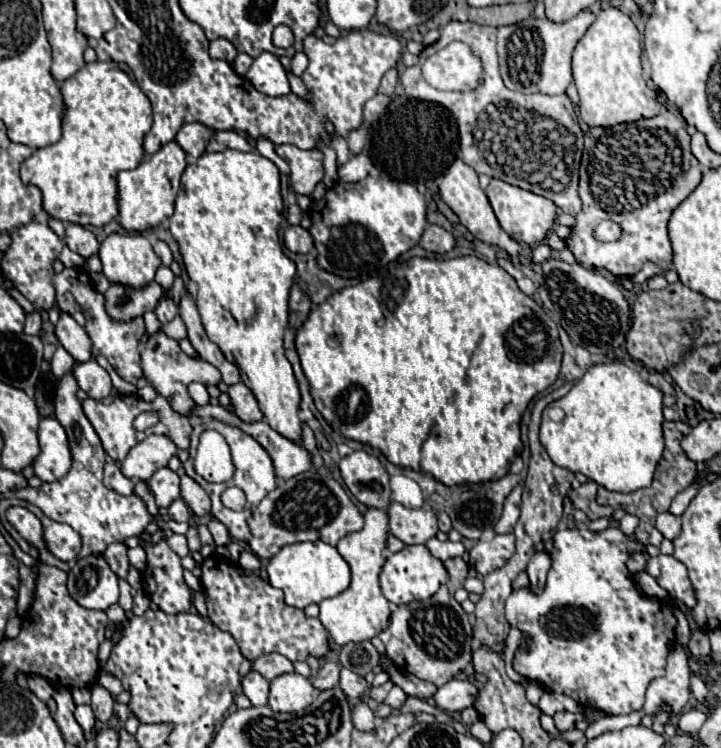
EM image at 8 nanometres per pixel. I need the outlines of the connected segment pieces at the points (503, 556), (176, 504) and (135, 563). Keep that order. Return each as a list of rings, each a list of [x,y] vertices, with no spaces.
[[[495,534],[493,540],[489,542],[477,542],[469,550],[469,564],[481,574],[489,574],[491,570],[497,570],[505,566],[505,562],[513,556],[515,552],[515,536],[513,534]]]
[[[183,498],[173,500],[173,504],[169,506],[169,516],[171,516],[175,522],[187,522],[187,520],[191,518],[189,506],[185,504],[185,500],[183,500]]]
[[[142,547],[128,548],[127,555],[132,567],[143,573],[146,568],[146,554]]]

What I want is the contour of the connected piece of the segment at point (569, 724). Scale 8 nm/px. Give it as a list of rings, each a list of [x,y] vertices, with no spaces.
[[[557,712],[557,714],[553,716],[555,726],[557,726],[561,732],[565,732],[565,730],[573,730],[575,722],[581,720],[581,718],[583,718],[581,714],[571,714],[571,712]]]

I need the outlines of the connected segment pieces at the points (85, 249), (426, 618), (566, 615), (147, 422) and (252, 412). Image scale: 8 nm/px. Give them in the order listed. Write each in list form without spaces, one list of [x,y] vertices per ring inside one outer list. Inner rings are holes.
[[[67,224],[65,226],[65,244],[73,252],[81,254],[83,258],[89,258],[89,256],[99,252],[99,242],[97,242],[95,234],[89,232],[87,228],[79,226],[79,224]]]
[[[449,558],[443,562],[449,572],[449,582],[439,588],[435,596],[427,602],[403,604],[397,606],[391,614],[391,624],[387,630],[379,634],[387,648],[387,658],[403,668],[409,674],[415,674],[421,680],[433,682],[435,686],[443,686],[453,680],[455,672],[463,670],[471,662],[471,624],[461,608],[461,604],[453,598],[455,590],[463,586],[469,566],[461,558]]]
[[[565,528],[565,530],[557,530],[553,536],[553,564],[547,576],[547,584],[543,588],[541,594],[533,594],[531,588],[519,588],[513,590],[513,594],[507,598],[505,602],[505,618],[511,626],[517,626],[521,630],[521,634],[525,636],[525,644],[521,648],[517,648],[515,658],[513,658],[513,670],[519,672],[521,676],[539,682],[545,690],[553,690],[557,694],[565,694],[571,696],[573,700],[577,700],[581,706],[585,708],[597,708],[603,710],[607,714],[631,714],[635,710],[639,710],[645,702],[645,690],[649,686],[651,680],[665,676],[665,662],[667,662],[667,654],[675,642],[675,626],[677,626],[677,618],[675,618],[675,604],[667,604],[667,602],[659,602],[659,600],[651,600],[647,596],[643,596],[639,592],[639,588],[635,586],[625,562],[629,558],[631,552],[639,552],[643,550],[643,546],[635,540],[635,538],[627,538],[619,528],[609,528],[603,532],[591,532],[591,530],[577,530],[577,528]]]
[[[143,412],[143,414],[139,414],[139,416],[135,418],[133,428],[135,428],[135,430],[139,430],[139,432],[143,432],[143,430],[147,430],[147,428],[155,426],[157,422],[159,422],[159,416],[157,416],[155,412]]]
[[[243,382],[231,386],[229,396],[231,396],[231,404],[235,408],[235,414],[243,422],[259,422],[259,420],[263,420],[263,412],[259,410],[255,394]]]

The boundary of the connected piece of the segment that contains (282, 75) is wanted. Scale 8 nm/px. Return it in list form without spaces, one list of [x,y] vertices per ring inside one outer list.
[[[263,52],[253,60],[253,64],[247,72],[247,80],[259,92],[263,92],[267,96],[287,96],[287,94],[291,94],[291,86],[289,86],[285,68],[281,66],[279,58],[269,54],[269,52]]]

